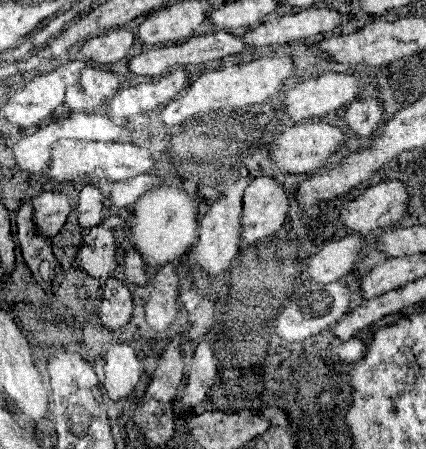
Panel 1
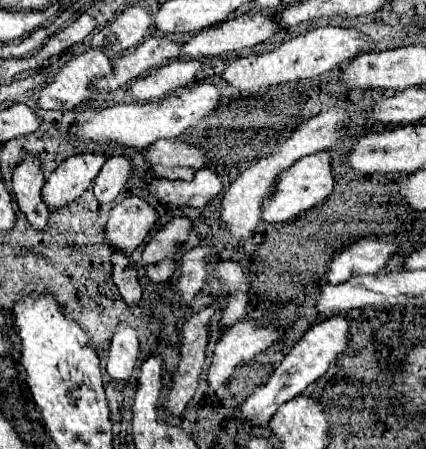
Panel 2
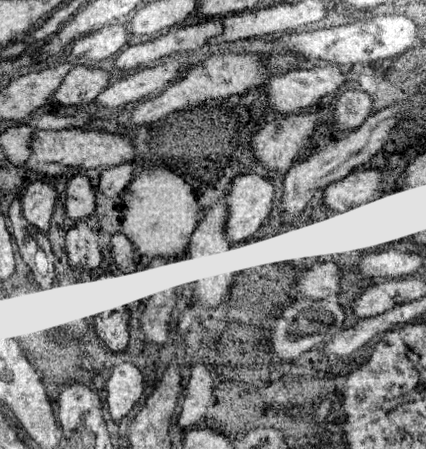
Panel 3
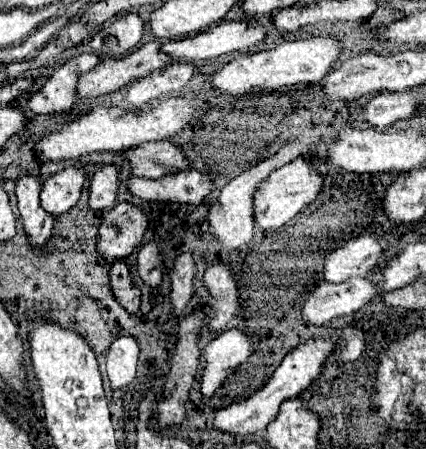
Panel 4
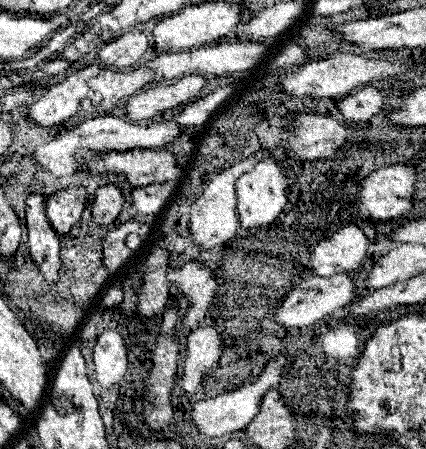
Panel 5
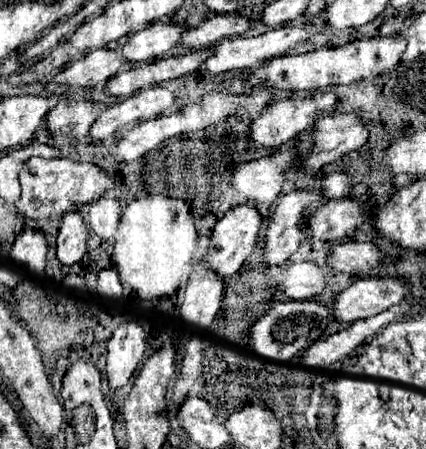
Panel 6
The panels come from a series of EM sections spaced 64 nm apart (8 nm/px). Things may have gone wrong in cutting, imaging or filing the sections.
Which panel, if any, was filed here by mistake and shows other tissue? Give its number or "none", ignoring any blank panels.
none

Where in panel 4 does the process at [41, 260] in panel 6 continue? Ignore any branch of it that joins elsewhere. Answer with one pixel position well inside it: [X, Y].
[59, 194]

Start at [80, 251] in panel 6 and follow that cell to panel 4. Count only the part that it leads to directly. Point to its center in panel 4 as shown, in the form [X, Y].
[103, 188]

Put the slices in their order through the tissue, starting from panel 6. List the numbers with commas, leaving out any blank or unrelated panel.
6, 3, 1, 5, 4, 2

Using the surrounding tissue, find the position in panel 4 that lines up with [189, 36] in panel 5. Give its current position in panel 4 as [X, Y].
[177, 27]

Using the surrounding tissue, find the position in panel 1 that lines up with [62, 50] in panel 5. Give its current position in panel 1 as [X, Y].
[50, 41]

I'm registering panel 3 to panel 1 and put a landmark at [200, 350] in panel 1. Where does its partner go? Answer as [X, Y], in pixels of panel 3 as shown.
[204, 363]

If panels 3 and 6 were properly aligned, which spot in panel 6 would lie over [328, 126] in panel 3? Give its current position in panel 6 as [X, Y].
[329, 149]

